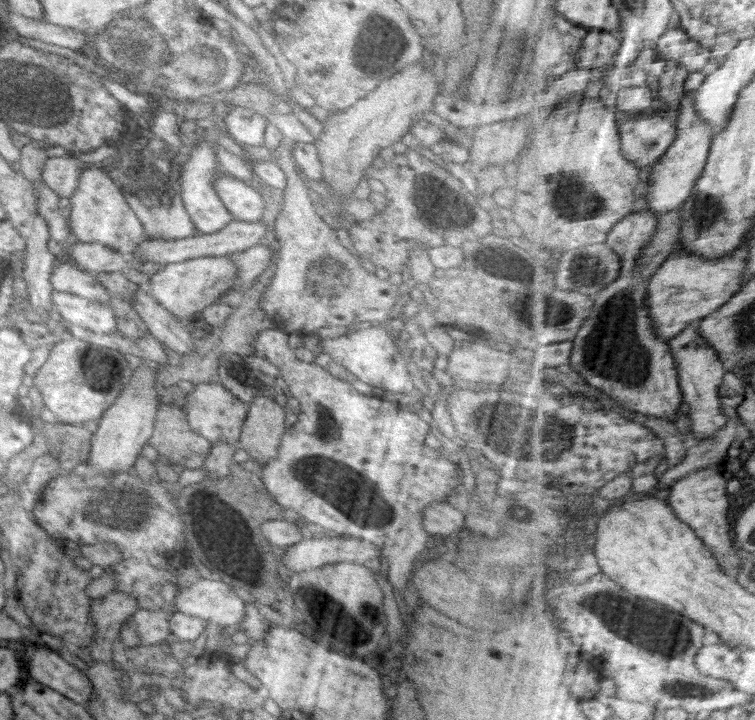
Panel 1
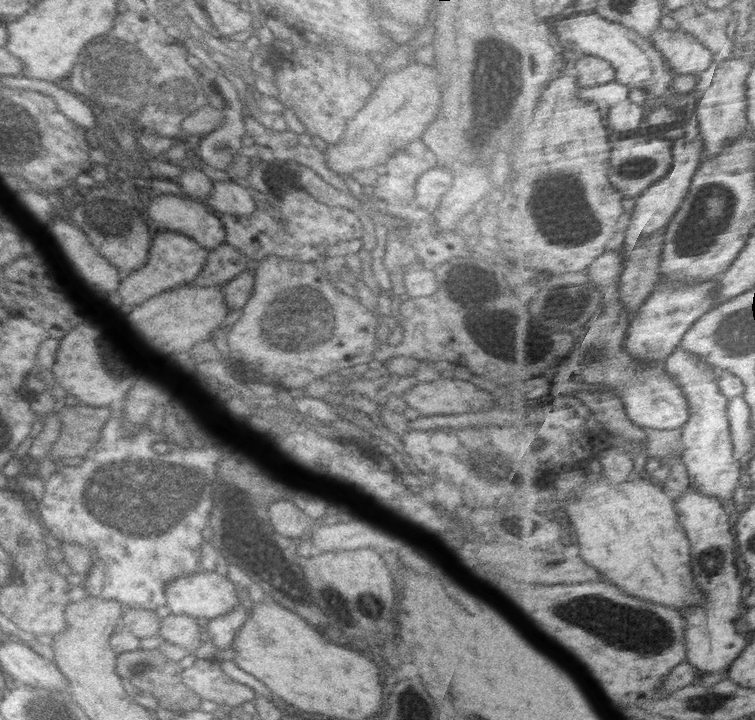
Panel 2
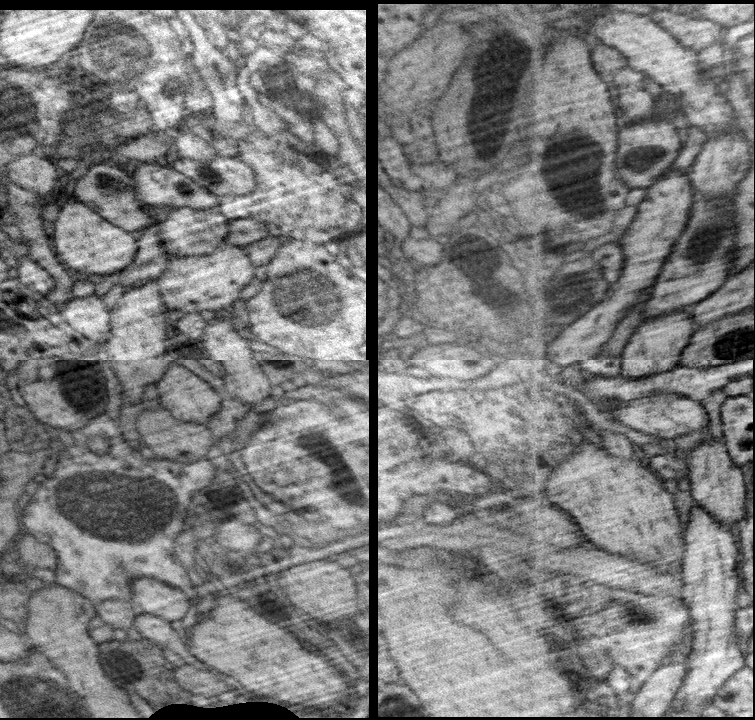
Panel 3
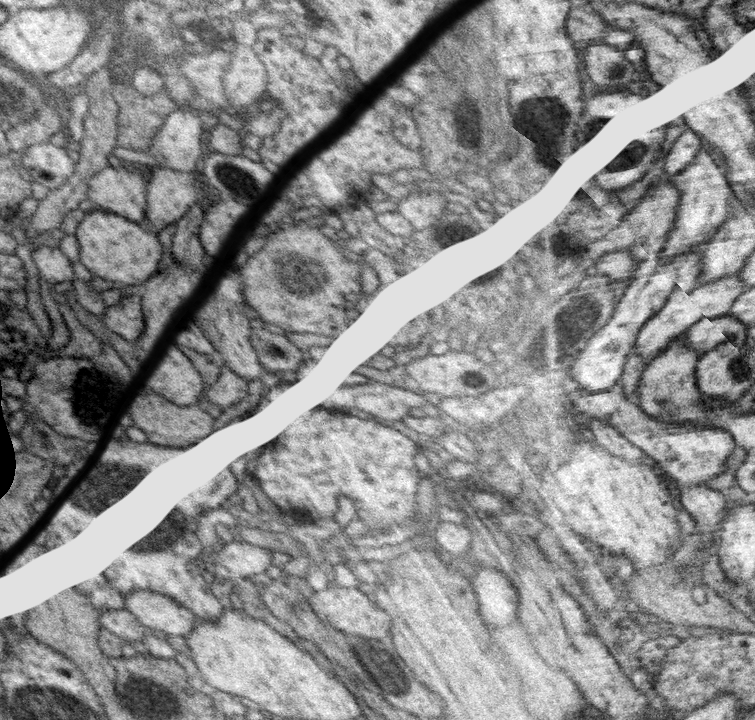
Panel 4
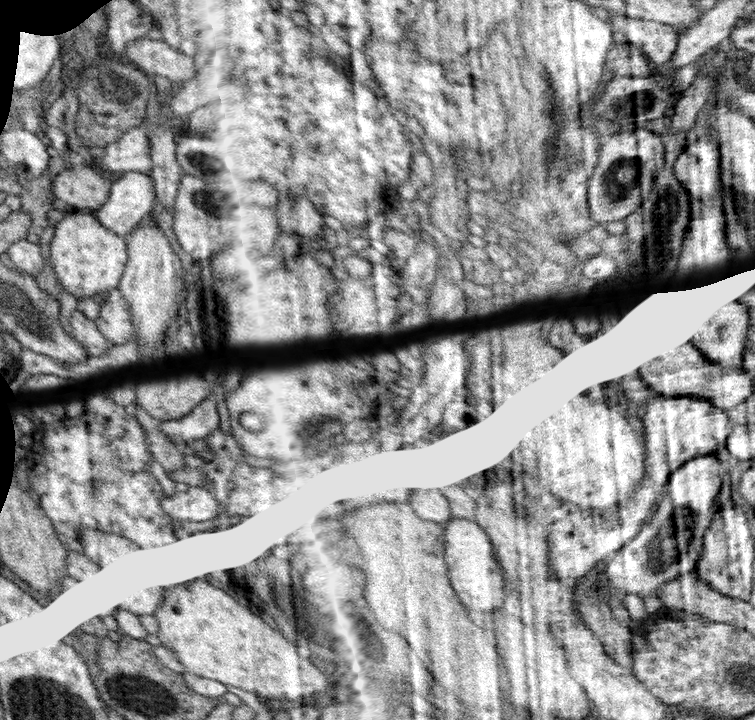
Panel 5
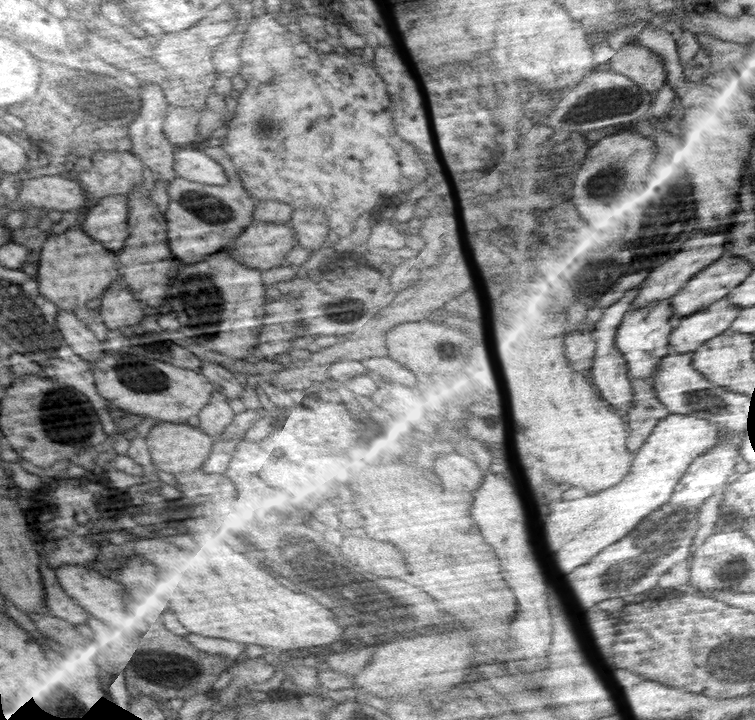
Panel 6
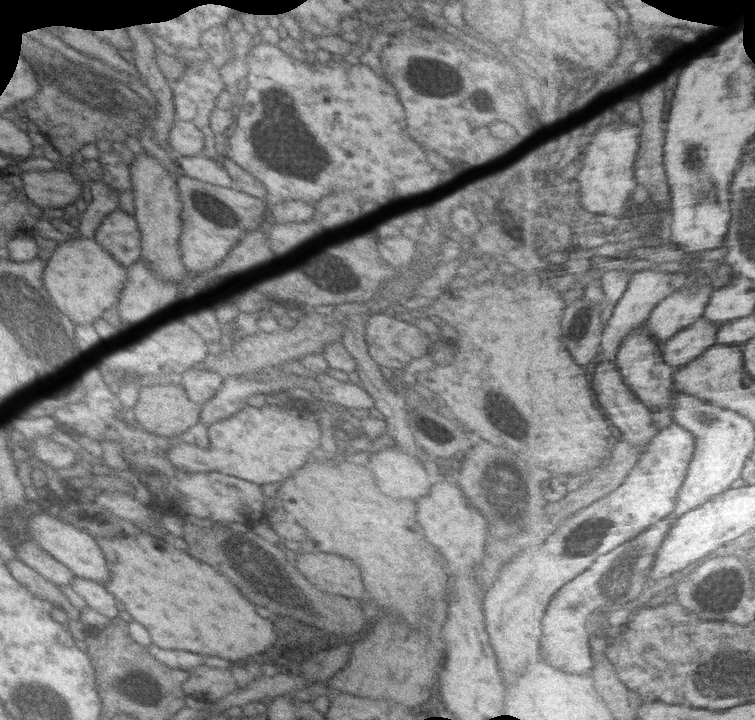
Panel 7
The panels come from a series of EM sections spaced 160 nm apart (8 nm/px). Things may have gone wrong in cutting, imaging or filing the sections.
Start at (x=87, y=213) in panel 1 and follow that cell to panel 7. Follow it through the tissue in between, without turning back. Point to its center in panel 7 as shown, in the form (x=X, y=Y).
(x=81, y=277)

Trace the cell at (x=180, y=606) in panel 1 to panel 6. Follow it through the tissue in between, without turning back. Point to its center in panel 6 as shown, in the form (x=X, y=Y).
(x=101, y=598)

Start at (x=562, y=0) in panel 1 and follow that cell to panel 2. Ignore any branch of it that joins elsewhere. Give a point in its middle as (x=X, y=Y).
(x=637, y=63)

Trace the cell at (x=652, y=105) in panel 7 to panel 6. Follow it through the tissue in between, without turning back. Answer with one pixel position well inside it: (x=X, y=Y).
(x=643, y=66)

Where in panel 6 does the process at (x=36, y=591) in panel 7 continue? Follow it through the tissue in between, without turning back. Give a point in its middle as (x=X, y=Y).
(x=60, y=631)

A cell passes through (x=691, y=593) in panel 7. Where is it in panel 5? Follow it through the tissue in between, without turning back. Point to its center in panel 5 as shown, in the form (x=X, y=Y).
(x=728, y=563)

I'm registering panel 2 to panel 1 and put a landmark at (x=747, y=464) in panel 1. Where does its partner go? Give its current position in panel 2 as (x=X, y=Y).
(x=744, y=461)

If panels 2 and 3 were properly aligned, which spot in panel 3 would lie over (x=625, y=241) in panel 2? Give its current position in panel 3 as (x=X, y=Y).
(x=637, y=221)

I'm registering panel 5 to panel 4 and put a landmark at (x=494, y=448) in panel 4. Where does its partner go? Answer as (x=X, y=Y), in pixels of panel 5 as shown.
(x=469, y=390)

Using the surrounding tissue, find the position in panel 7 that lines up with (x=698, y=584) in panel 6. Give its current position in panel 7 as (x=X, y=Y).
(x=690, y=594)

